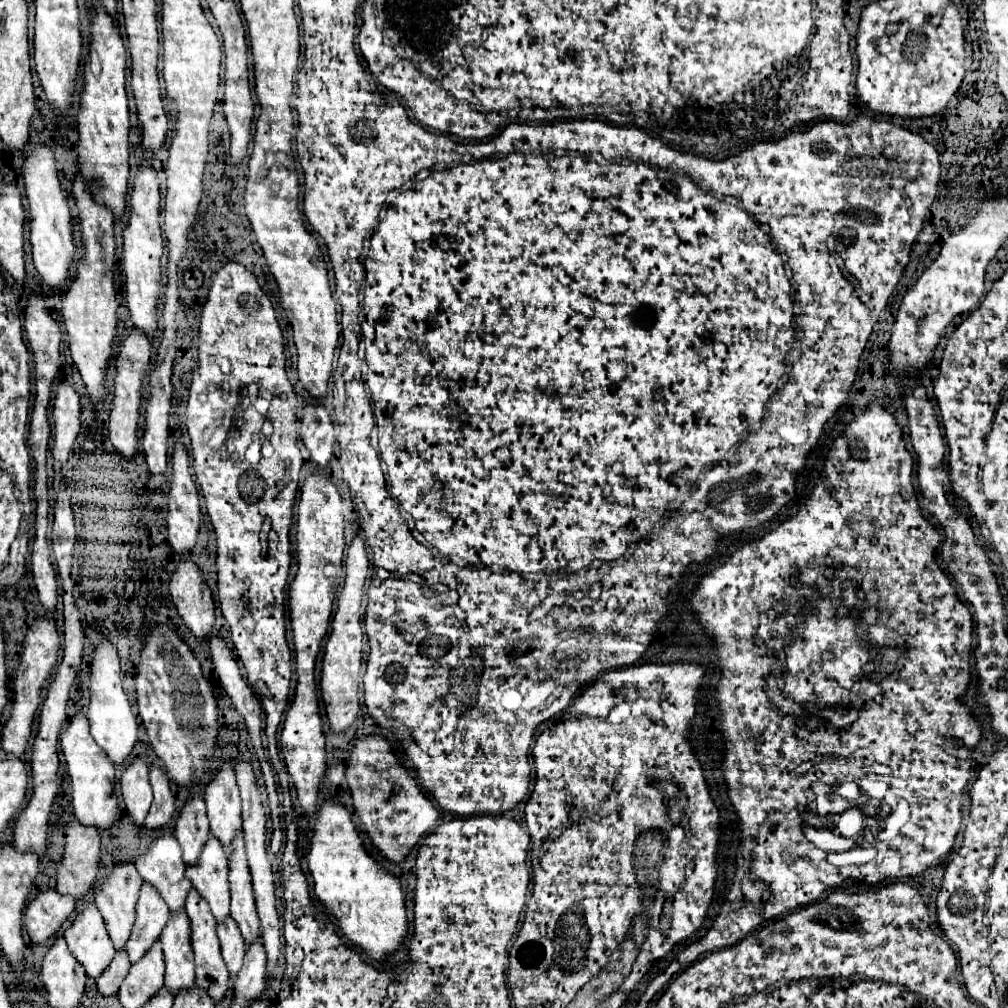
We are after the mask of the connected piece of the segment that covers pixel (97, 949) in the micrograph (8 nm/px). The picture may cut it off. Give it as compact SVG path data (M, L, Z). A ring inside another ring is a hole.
M86 900L72 924L64 930L68 950L86 970L88 980L98 980L116 954L112 940L104 928L104 920L92 900Z

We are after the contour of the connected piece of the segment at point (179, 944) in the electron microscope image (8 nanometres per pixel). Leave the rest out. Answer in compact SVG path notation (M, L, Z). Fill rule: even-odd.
M184 910L170 914L170 920L160 936L160 944L166 962L166 988L176 996L180 990L188 990L194 986L194 952L190 946L190 920Z

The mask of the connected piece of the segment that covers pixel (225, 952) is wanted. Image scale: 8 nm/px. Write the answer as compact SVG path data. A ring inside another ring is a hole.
M230 916L226 918L226 922L218 924L218 940L220 940L222 958L226 962L226 968L228 968L230 976L236 976L242 968L246 950L244 950L244 938L240 936L240 930Z

